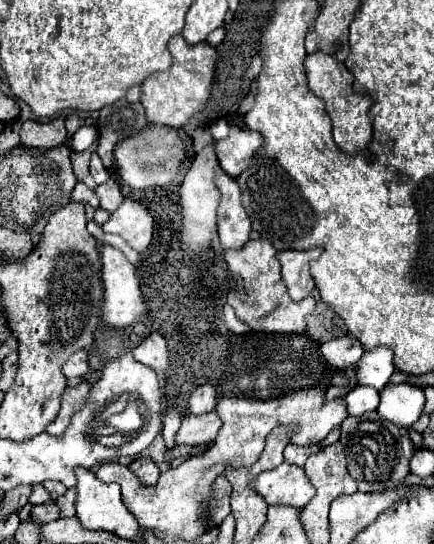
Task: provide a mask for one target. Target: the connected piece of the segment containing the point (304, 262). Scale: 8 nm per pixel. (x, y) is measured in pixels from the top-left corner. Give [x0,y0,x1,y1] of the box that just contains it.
[278,249,322,301]

